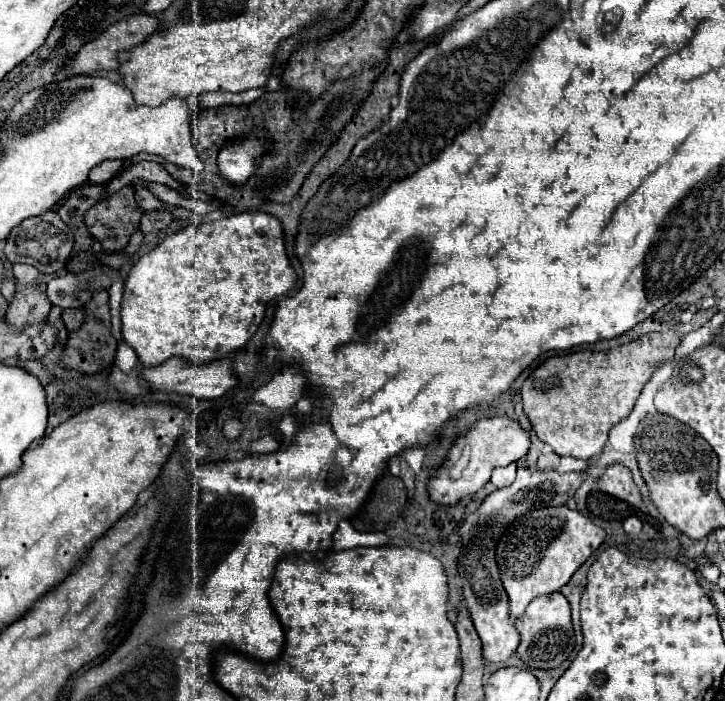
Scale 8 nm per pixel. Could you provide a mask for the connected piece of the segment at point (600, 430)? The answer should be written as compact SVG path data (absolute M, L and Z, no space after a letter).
M670 329L664 333L650 333L607 351L574 351L568 355L554 355L544 359L530 373L530 377L524 381L520 391L524 413L530 417L532 429L536 431L540 441L548 443L558 455L572 455L584 461L602 453L610 429L630 415L638 395L642 393L642 387L646 385L646 381L652 377L654 369L662 361L670 361L674 357L674 351L680 345L682 337L684 335L680 331Z

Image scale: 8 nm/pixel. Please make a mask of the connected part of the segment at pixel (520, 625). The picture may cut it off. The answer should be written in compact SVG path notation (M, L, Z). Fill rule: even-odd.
M552 593L548 597L538 597L536 601L532 601L532 605L528 605L528 609L524 611L524 617L516 619L516 629L520 631L520 645L518 645L518 657L532 669L556 669L560 667L568 655L574 649L574 631L572 631L572 621L570 621L570 603L562 593Z

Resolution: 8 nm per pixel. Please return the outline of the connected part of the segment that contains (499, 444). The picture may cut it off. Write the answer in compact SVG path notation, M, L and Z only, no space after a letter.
M508 417L480 419L464 435L458 437L442 467L428 481L430 499L436 503L452 505L466 495L474 495L490 481L492 469L516 463L524 459L528 451L530 451L530 435L520 427L518 421L512 421Z

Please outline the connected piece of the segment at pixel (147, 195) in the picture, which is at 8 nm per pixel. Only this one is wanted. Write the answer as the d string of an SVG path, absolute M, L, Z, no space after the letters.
M134 187L136 189L136 201L144 211L154 211L154 209L166 209L168 213L174 213L178 209L178 205L168 205L160 199L156 199L148 189L144 187Z

